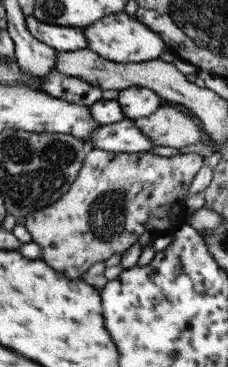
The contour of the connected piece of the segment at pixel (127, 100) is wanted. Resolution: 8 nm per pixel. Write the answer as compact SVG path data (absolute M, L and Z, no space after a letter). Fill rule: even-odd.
M128 87L119 91L116 102L121 108L124 119L135 121L155 113L163 104L158 94L146 87Z

